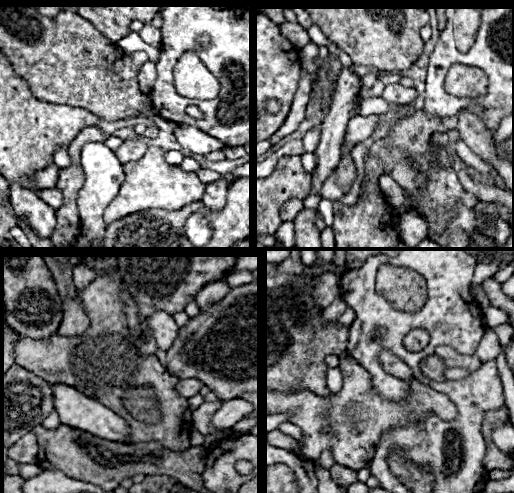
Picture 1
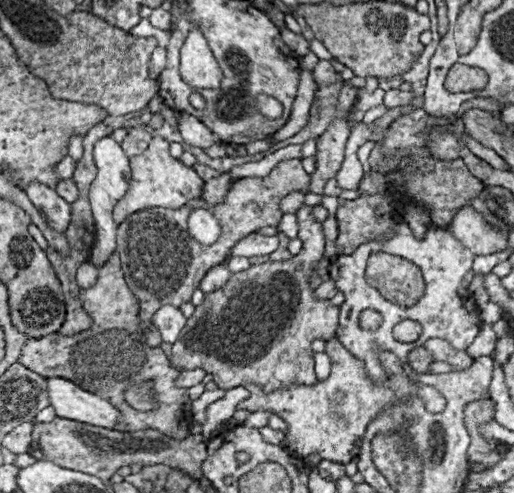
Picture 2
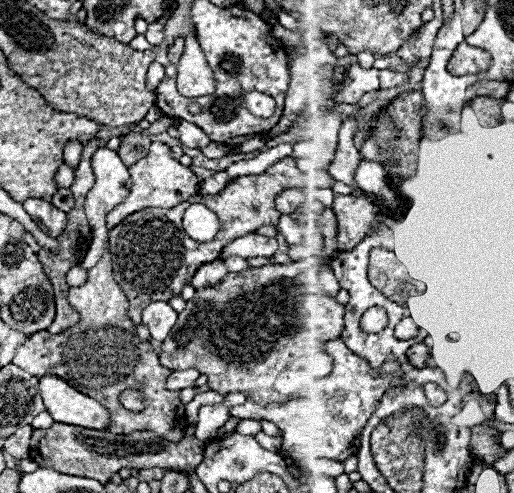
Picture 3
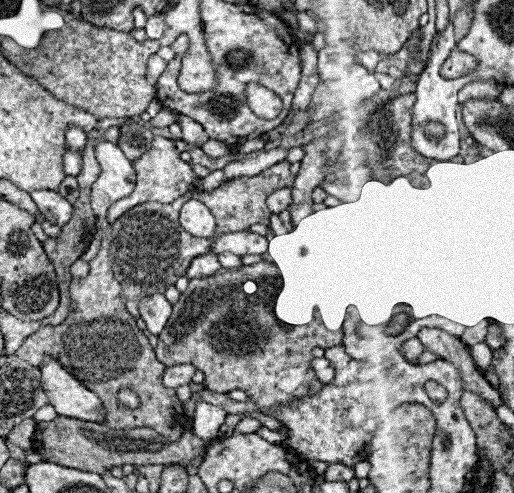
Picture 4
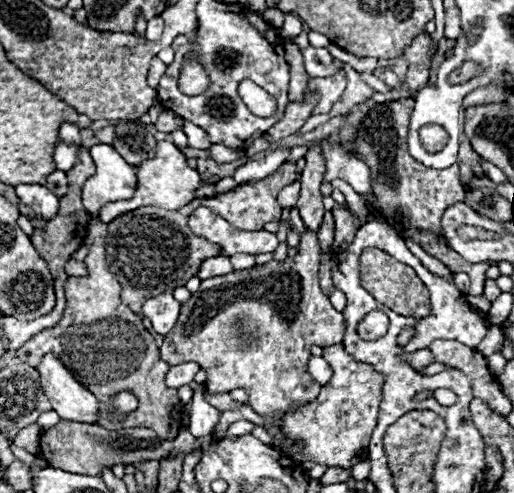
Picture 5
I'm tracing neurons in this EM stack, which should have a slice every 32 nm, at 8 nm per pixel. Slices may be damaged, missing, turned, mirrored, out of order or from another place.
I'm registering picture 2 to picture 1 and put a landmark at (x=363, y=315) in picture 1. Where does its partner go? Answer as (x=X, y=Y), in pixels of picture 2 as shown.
(x=352, y=301)

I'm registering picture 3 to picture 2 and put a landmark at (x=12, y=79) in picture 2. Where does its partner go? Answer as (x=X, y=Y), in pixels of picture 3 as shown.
(x=6, y=89)

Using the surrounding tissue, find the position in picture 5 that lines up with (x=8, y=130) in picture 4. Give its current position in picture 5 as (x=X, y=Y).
(x=2, y=129)

